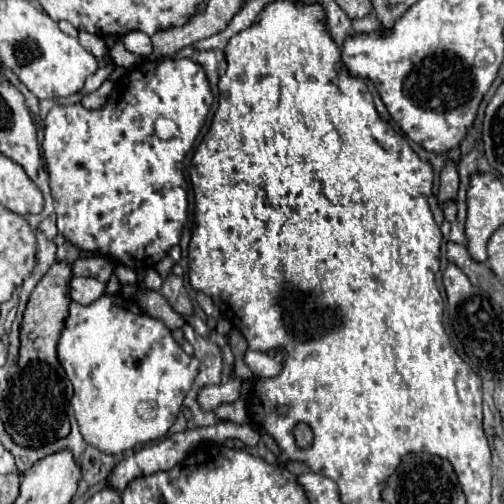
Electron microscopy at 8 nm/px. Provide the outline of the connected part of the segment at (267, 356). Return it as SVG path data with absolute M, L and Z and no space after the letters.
M246 351L244 361L248 363L248 367L252 369L252 373L256 377L276 377L280 375L282 369L282 353L260 353L260 351Z

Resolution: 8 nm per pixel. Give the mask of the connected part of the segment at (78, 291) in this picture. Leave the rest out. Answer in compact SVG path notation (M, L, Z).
M74 277L70 281L70 297L80 305L90 305L106 293L106 285L94 277Z

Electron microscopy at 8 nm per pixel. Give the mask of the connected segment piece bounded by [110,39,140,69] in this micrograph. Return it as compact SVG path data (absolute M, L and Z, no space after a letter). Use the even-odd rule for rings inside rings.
M116 39L116 43L112 45L112 49L110 49L110 59L114 61L114 65L124 67L124 69L132 69L132 65L136 65L136 63L140 61L138 55L134 55L134 53L130 53L130 51L124 49L124 45L122 45L120 39Z

